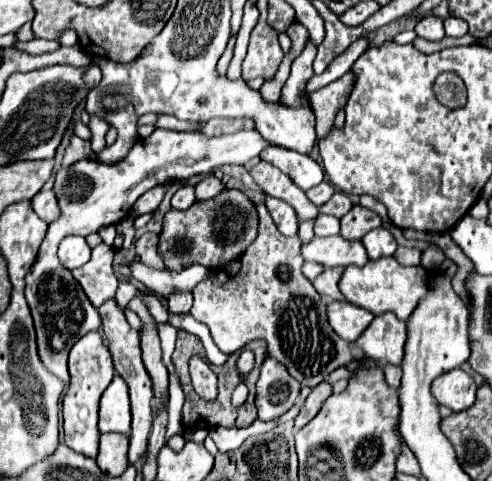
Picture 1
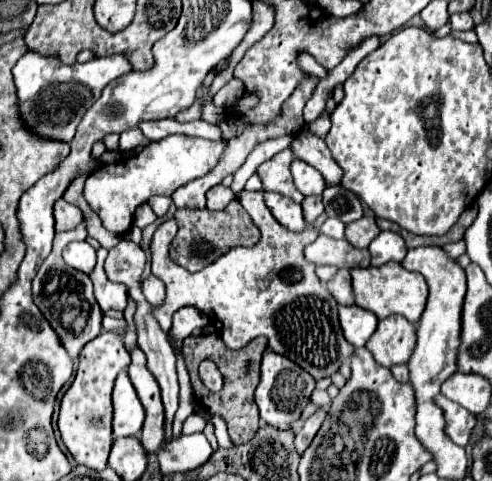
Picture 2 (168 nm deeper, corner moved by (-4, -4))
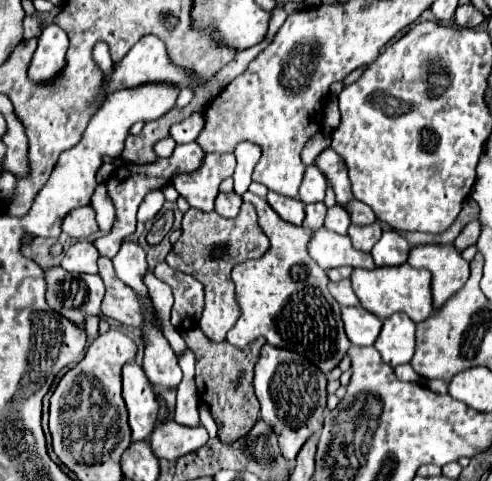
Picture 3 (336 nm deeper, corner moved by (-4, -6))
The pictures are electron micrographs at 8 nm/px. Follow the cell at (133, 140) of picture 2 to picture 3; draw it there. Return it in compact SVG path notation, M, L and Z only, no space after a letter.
M162 138L154 144L154 152L156 152L156 156L170 156L174 146L176 146L176 142L172 138Z

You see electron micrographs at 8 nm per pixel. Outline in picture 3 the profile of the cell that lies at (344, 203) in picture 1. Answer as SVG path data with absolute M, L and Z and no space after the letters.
M350 200L348 204L344 204L342 206L348 214L350 214L350 220L352 220L352 224L372 224L374 220L376 220L376 216L374 216L374 212L366 206L366 204L362 204L360 200Z

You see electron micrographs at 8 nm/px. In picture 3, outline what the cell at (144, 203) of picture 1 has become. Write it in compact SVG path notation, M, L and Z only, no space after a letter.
M308 166L300 184L300 200L304 204L308 202L322 202L324 200L324 192L326 192L328 184L324 174L316 168L316 166Z

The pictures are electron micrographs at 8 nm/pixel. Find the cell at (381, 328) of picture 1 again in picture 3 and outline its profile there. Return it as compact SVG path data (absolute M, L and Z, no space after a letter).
M394 314L386 318L382 332L374 342L374 348L380 352L382 360L392 368L408 364L414 356L414 346L416 346L416 324L404 314Z

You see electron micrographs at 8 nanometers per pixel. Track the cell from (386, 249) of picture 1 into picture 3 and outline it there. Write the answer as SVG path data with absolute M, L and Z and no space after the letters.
M384 232L382 238L372 248L376 266L400 266L408 260L410 244L398 232Z

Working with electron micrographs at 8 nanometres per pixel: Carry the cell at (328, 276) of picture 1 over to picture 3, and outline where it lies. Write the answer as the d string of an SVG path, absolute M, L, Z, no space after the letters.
M344 278L340 282L330 282L328 290L338 300L338 304L342 304L342 306L358 306L360 304L356 294L354 294L354 290L352 290L352 286L350 286L348 278Z

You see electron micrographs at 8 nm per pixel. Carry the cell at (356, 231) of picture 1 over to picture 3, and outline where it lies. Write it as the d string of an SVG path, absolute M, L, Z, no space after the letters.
M378 222L368 224L368 226L350 226L348 236L352 240L352 246L356 246L360 252L370 252L372 246L380 240L382 228Z

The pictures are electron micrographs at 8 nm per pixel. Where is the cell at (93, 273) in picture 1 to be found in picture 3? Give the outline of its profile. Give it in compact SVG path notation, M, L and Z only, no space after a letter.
M104 256L98 258L98 274L106 286L106 294L102 300L104 318L116 320L128 326L140 326L140 308L136 304L136 294L132 292L132 288L116 280L112 262Z

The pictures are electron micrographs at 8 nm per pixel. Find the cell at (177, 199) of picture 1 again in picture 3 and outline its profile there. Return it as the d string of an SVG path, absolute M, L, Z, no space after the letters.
M232 152L208 154L204 158L204 168L188 176L176 176L172 184L192 208L198 208L202 212L212 212L218 186L224 178L234 174L234 168L236 168L236 160Z

